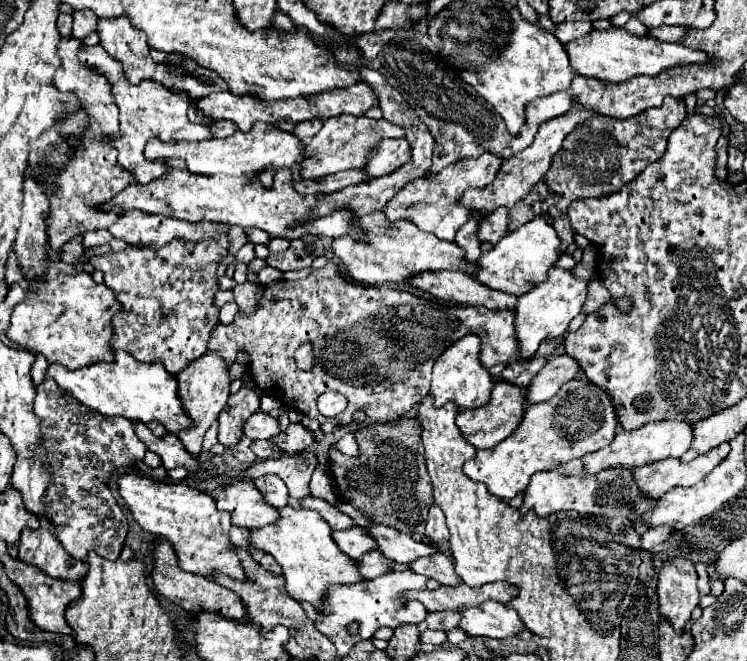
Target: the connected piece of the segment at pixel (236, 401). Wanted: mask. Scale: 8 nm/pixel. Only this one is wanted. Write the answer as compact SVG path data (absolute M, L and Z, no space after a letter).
M240 387L238 393L230 395L226 407L218 417L220 423L218 441L224 447L232 449L242 437L242 425L252 413L258 411L258 407L260 407L260 399L254 397L254 391L250 387Z

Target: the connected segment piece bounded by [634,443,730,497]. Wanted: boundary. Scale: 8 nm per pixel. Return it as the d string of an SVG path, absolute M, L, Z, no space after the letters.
M722 443L710 453L704 453L696 457L690 463L684 463L680 459L664 459L664 461L654 461L650 465L634 469L634 477L638 479L638 487L646 491L648 497L662 497L670 489L682 485L690 487L702 481L716 465L722 463L722 459L730 453L730 445Z

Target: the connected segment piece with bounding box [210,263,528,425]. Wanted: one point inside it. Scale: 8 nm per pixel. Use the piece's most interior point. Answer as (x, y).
(356, 355)

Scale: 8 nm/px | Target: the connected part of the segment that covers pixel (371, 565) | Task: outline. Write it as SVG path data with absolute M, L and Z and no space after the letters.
M380 551L378 553L370 553L366 557L362 557L358 561L358 569L362 571L362 577L364 579L376 579L384 573L390 573L394 567L394 563L390 559L386 559Z

